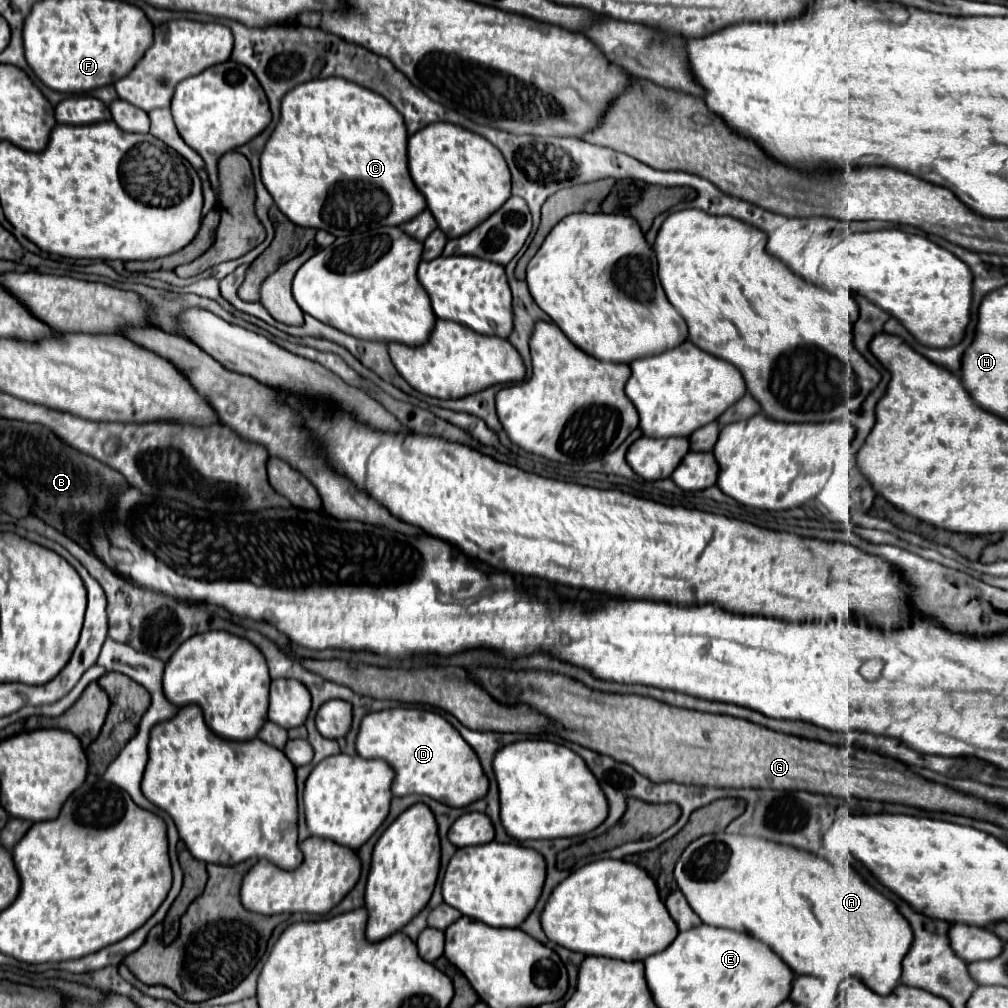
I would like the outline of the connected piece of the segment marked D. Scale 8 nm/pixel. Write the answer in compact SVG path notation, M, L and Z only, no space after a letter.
M390 708L390 710L370 712L364 716L360 724L356 750L362 758L382 758L394 766L396 770L396 778L392 784L394 796L426 794L448 806L462 808L462 806L468 806L470 802L484 798L488 792L488 778L482 772L476 752L464 742L464 738L460 738L460 732L436 712L428 712L420 708Z

